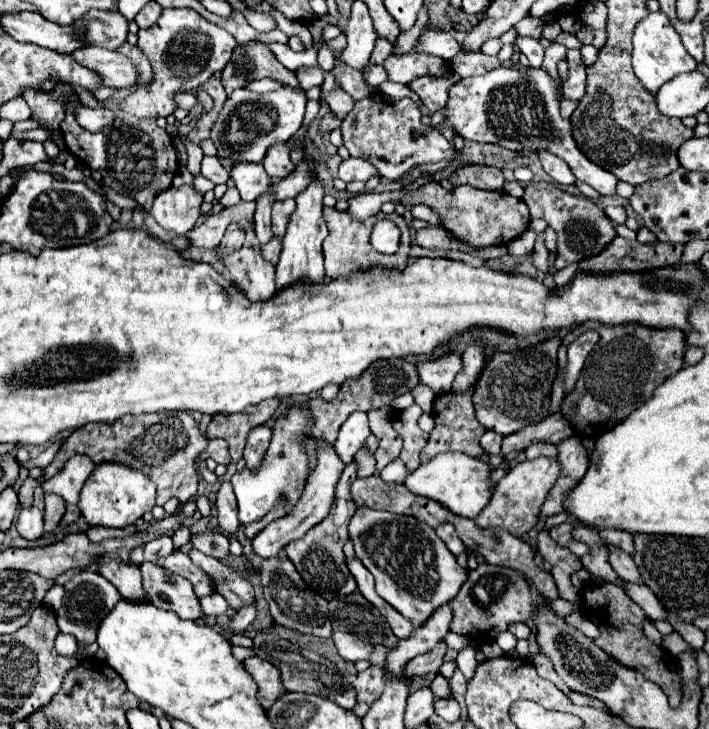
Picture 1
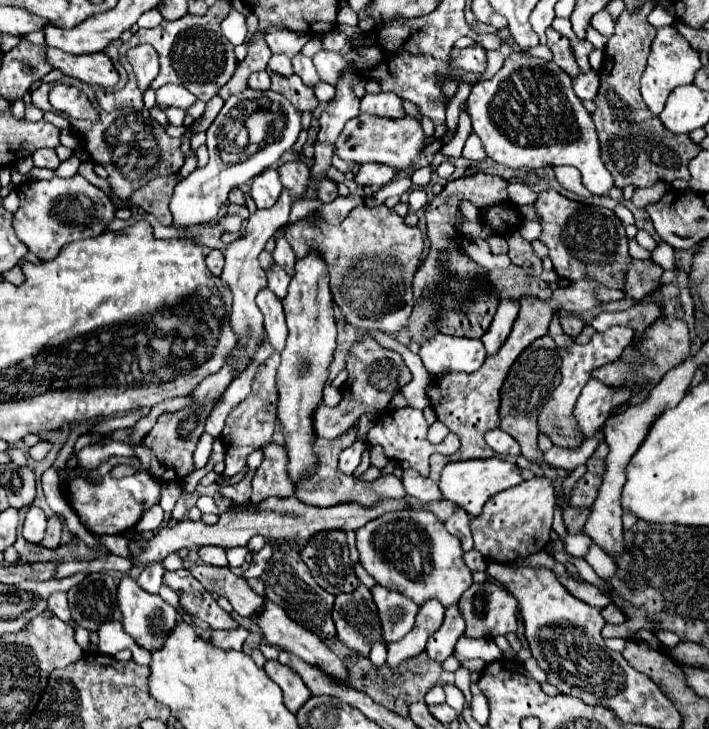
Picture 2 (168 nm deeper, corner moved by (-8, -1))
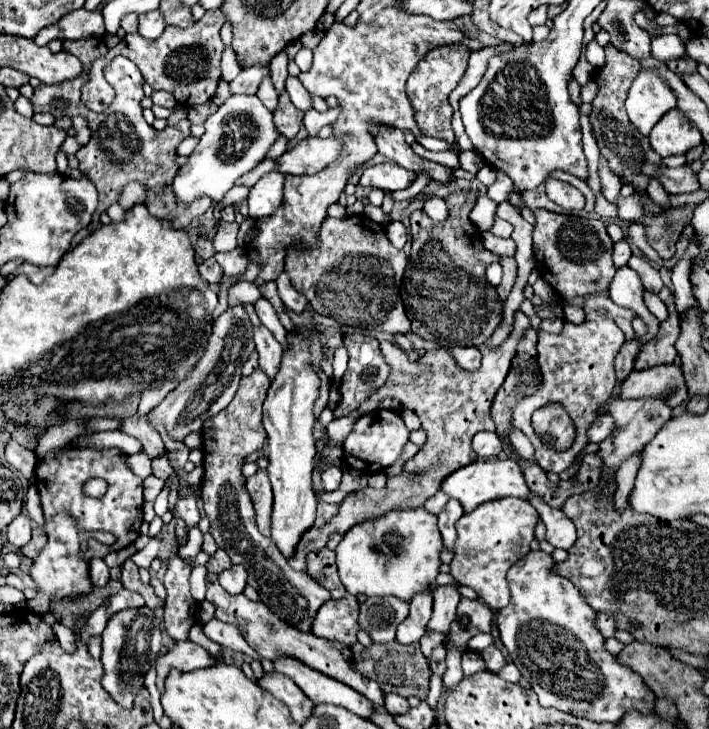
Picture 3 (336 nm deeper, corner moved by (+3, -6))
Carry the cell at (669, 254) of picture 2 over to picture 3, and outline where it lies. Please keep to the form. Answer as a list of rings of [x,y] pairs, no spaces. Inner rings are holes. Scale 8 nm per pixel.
[[[644,292],[644,302],[649,311],[660,321],[663,322],[668,317],[668,311],[658,295],[650,292]]]

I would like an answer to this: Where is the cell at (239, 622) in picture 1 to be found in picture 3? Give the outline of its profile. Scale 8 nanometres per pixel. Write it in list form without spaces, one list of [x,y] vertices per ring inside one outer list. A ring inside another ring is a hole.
[[[178,641],[174,645],[174,649],[170,649],[166,655],[158,657],[154,667],[156,667],[156,687],[162,693],[164,691],[164,679],[168,677],[168,673],[172,669],[178,671],[194,671],[194,669],[202,669],[202,667],[212,667],[218,661],[214,657],[210,657],[200,645],[192,643],[192,641]]]

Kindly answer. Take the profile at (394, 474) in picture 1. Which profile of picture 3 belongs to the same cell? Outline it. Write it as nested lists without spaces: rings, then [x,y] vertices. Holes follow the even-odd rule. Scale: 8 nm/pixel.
[[[438,491],[436,495],[432,495],[432,497],[424,503],[424,509],[436,515],[436,513],[440,513],[440,511],[444,509],[444,505],[448,503],[448,499],[450,499],[450,497],[448,497],[448,495],[444,495],[444,491]]]

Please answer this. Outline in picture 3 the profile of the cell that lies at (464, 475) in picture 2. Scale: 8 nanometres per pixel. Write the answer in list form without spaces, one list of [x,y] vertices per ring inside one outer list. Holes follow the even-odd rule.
[[[488,459],[488,461],[474,461],[458,471],[454,471],[450,477],[444,479],[442,491],[454,499],[458,499],[464,507],[466,513],[474,511],[478,505],[502,497],[518,497],[518,499],[528,499],[528,485],[524,479],[524,473],[520,465],[514,459]]]

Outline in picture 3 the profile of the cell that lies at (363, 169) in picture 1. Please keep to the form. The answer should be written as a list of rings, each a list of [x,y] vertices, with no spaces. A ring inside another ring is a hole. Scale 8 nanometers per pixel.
[[[388,161],[388,163],[382,163],[382,165],[366,167],[362,171],[360,185],[364,189],[378,187],[382,191],[398,191],[398,189],[410,187],[416,179],[418,179],[418,175],[414,175],[412,171]]]

